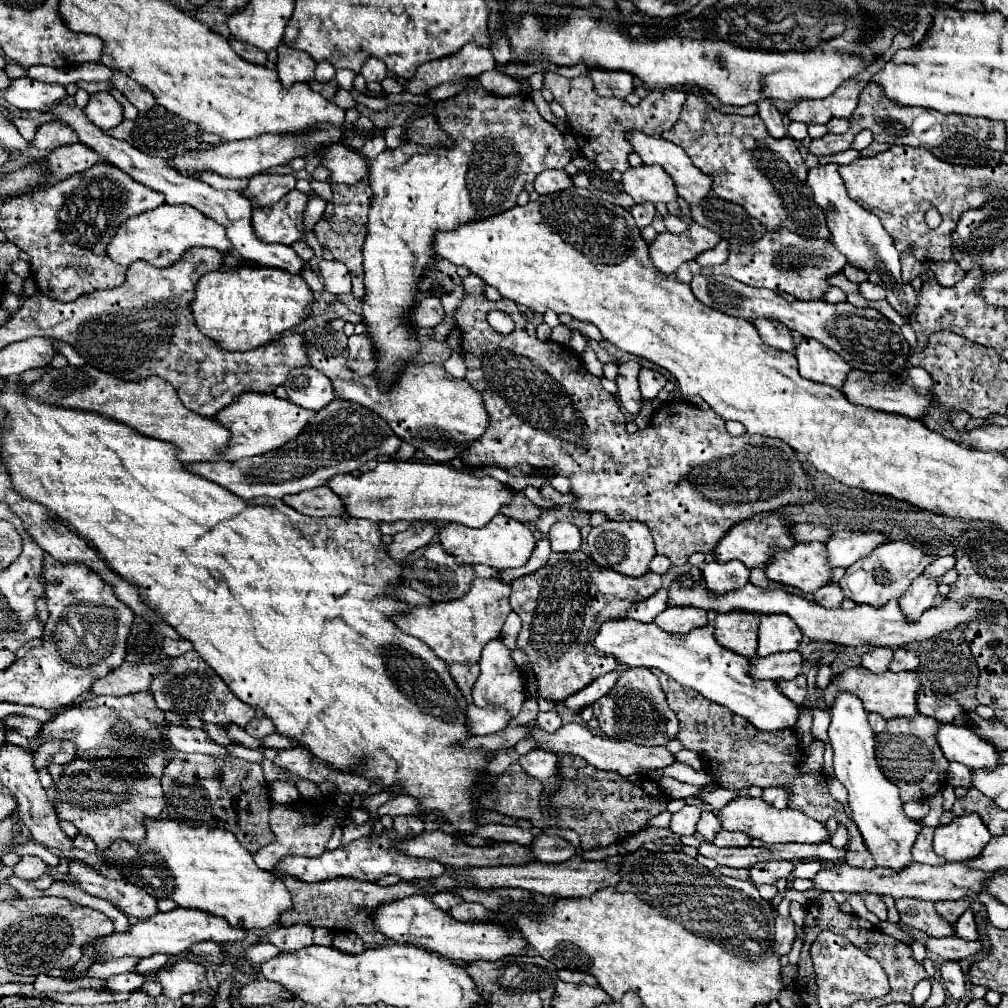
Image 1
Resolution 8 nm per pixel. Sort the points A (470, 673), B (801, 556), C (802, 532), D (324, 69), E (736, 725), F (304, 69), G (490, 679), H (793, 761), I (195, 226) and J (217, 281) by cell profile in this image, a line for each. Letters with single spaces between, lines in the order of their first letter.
A
B
C
D
E H
F
G
I
J

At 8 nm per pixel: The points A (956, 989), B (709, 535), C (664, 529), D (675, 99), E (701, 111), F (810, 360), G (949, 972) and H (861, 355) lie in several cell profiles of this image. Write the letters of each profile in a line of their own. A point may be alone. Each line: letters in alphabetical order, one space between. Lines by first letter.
A G
B C
D
E
F
H

